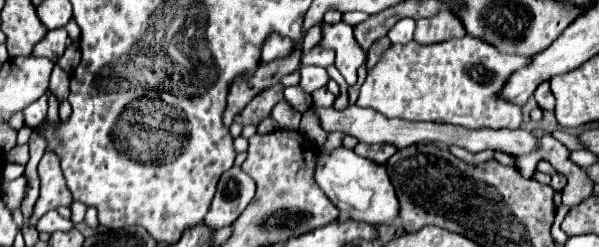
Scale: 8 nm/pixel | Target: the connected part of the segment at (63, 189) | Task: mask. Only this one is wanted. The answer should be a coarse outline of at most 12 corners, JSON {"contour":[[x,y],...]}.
{"contour":[[56,153],[38,165],[40,197],[32,225],[50,209],[70,207],[72,195]]}

